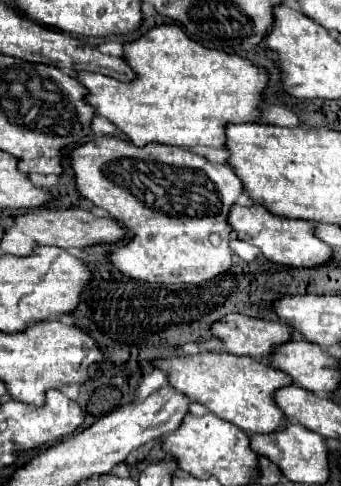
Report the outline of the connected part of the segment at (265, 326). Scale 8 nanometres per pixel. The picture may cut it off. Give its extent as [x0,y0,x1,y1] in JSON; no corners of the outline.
[211,313,293,359]

